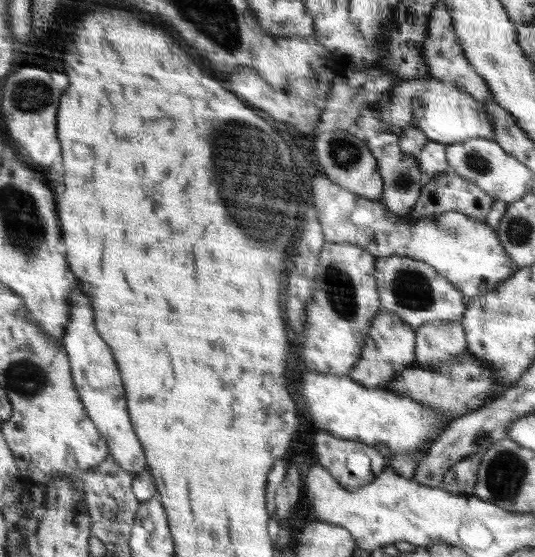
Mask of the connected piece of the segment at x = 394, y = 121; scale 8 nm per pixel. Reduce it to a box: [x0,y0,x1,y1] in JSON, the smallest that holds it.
[376,78,494,145]

